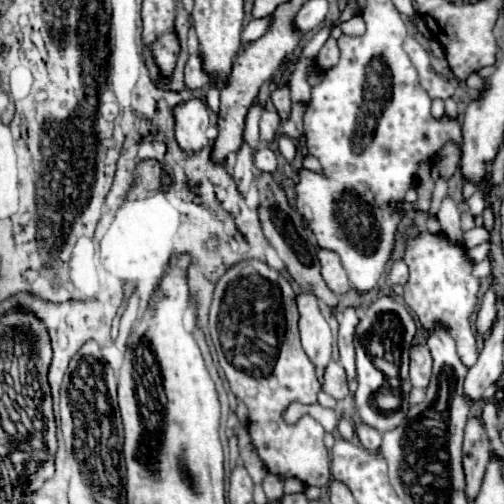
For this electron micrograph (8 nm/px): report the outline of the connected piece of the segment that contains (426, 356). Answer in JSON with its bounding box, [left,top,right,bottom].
[410,346,432,388]

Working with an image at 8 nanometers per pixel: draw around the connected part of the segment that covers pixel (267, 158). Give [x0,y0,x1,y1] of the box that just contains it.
[254,146,276,172]

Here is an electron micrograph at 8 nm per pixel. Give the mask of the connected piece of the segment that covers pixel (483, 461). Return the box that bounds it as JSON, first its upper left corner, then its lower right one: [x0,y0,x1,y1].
[464,418,490,500]

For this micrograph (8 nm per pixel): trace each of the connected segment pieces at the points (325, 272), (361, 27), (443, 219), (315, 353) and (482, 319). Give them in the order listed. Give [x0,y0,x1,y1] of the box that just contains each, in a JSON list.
[[316,246,350,294],[344,16,366,36],[438,196,462,242],[296,292,332,380],[476,288,496,336]]

